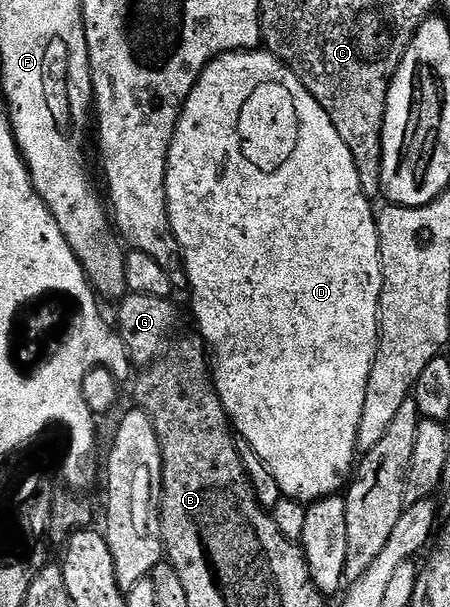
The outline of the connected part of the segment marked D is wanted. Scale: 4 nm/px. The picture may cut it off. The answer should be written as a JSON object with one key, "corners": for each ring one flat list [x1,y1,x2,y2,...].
{"corners":[[263,47,223,53,204,68,204,74,198,79,194,91,190,91,180,113,180,122,168,152,166,199,170,227,180,244,184,272,188,275,192,313,196,316,202,341,204,336,212,382,233,430,239,440,254,447,258,459,262,459,270,475,274,475,283,496,292,501,311,503,339,494,353,476,358,461,358,423,362,420,366,383,376,358,376,344,380,341,380,292,384,282,376,230,377,214,374,209,372,213,373,202,364,196,358,183,358,167,354,167,350,147,342,143,342,135,338,135,334,123,330,123,330,115,326,115,314,95,306,91,295,71,283,65,274,54]]}

